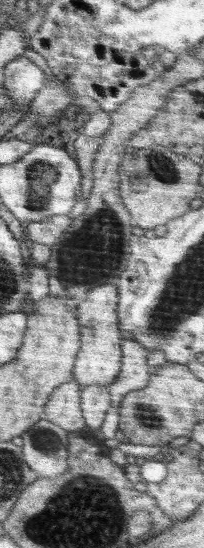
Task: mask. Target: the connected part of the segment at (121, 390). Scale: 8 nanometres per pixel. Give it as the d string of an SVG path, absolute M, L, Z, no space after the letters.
M125 337L121 341L121 349L123 349L121 373L113 380L113 383L107 385L113 409L118 407L124 395L143 389L150 380L145 347L135 343L135 339Z

